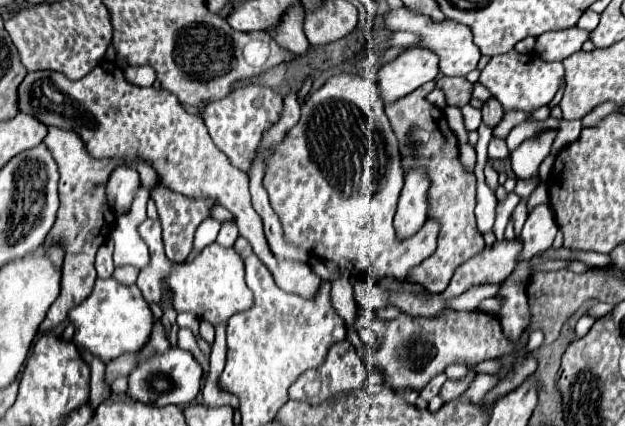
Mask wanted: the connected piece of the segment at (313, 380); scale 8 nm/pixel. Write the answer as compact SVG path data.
M345 340L345 342L337 342L325 362L319 368L307 370L303 372L289 388L289 398L291 400L301 400L301 402L323 402L323 400L331 400L331 396L337 396L339 392L349 392L349 390L357 390L363 388L367 384L369 378L369 370L365 366L365 362L357 356L355 348Z

